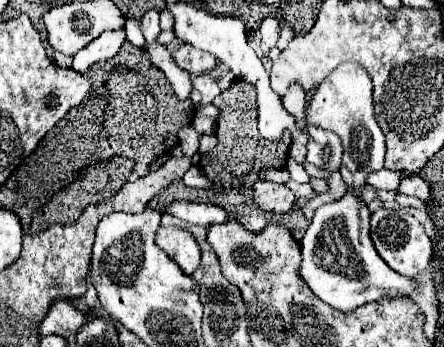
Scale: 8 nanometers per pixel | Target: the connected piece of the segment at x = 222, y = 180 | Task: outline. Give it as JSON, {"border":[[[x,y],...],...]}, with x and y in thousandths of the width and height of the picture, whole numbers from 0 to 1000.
{"border":[[[527,233],[514,256],[505,256],[491,280],[480,288],[480,300],[495,314],[495,331],[486,346],[486,401],[491,418],[455,447],[450,481],[459,504],[491,533],[500,550],[486,545],[428,545],[419,539],[410,519],[390,524],[374,545],[360,550],[336,582],[333,594],[360,614],[374,614],[378,591],[387,579],[441,579],[441,585],[477,585],[491,597],[505,597],[509,608],[523,614],[532,637],[541,637],[559,666],[577,660],[577,643],[631,643],[644,648],[662,689],[676,695],[680,677],[694,660],[694,631],[676,614],[662,608],[649,620],[622,620],[622,614],[595,614],[586,602],[572,602],[568,579],[568,533],[581,522],[581,493],[595,481],[622,481],[635,487],[644,476],[644,447],[653,424],[653,383],[640,383],[626,406],[613,406],[608,424],[590,418],[590,395],[563,395],[563,378],[581,378],[581,326],[577,326],[577,251],[554,251],[554,233]]]}

